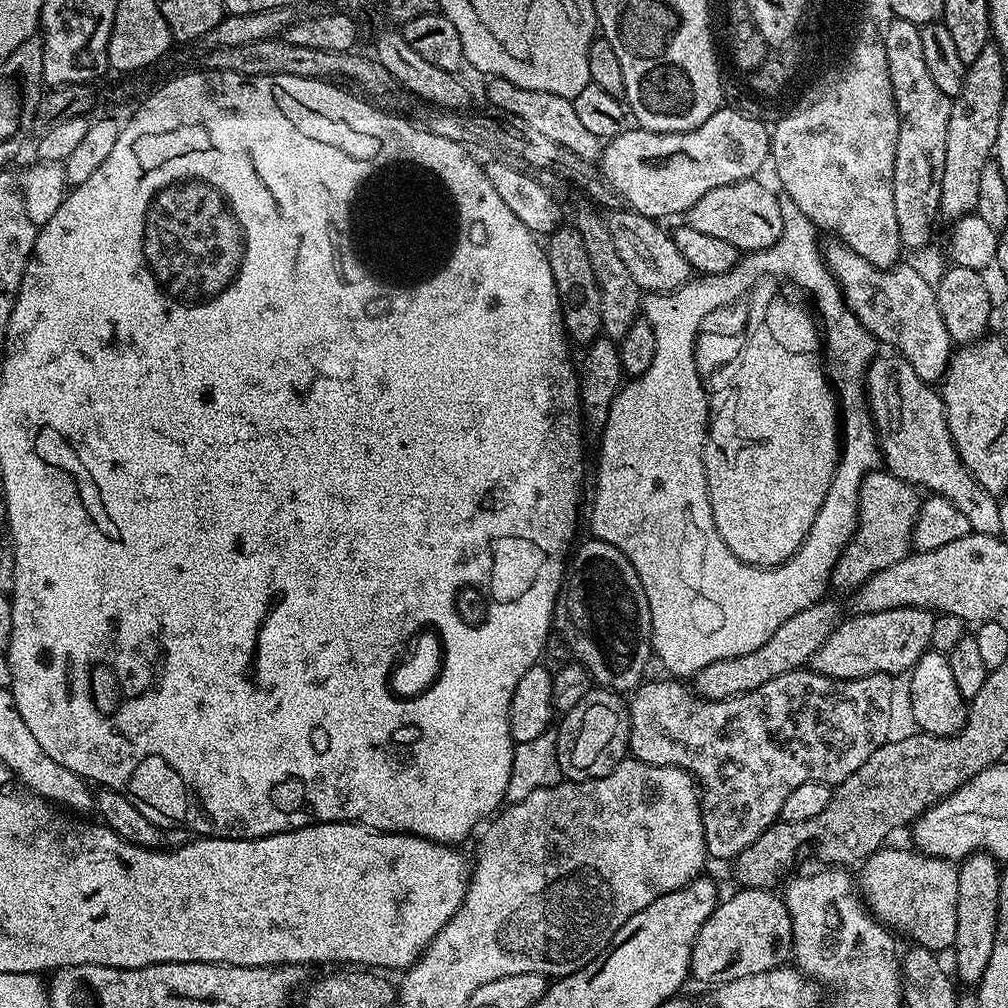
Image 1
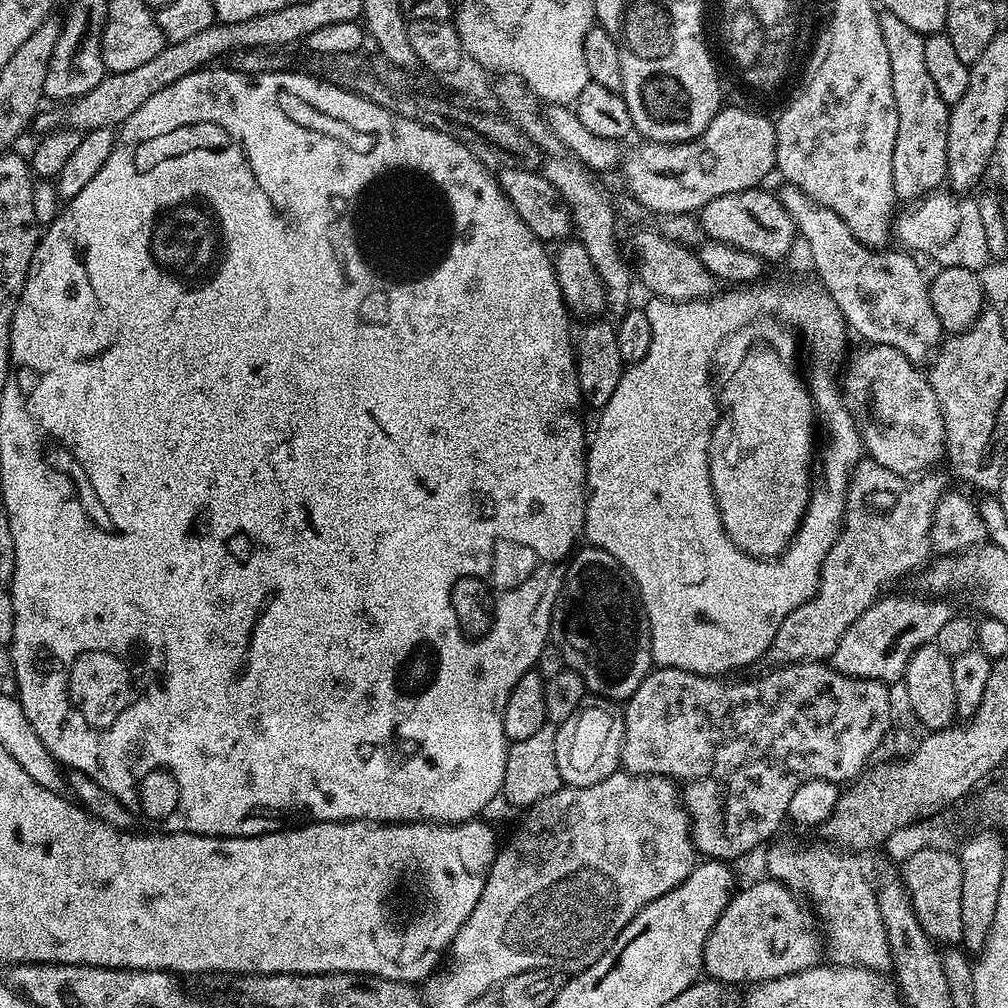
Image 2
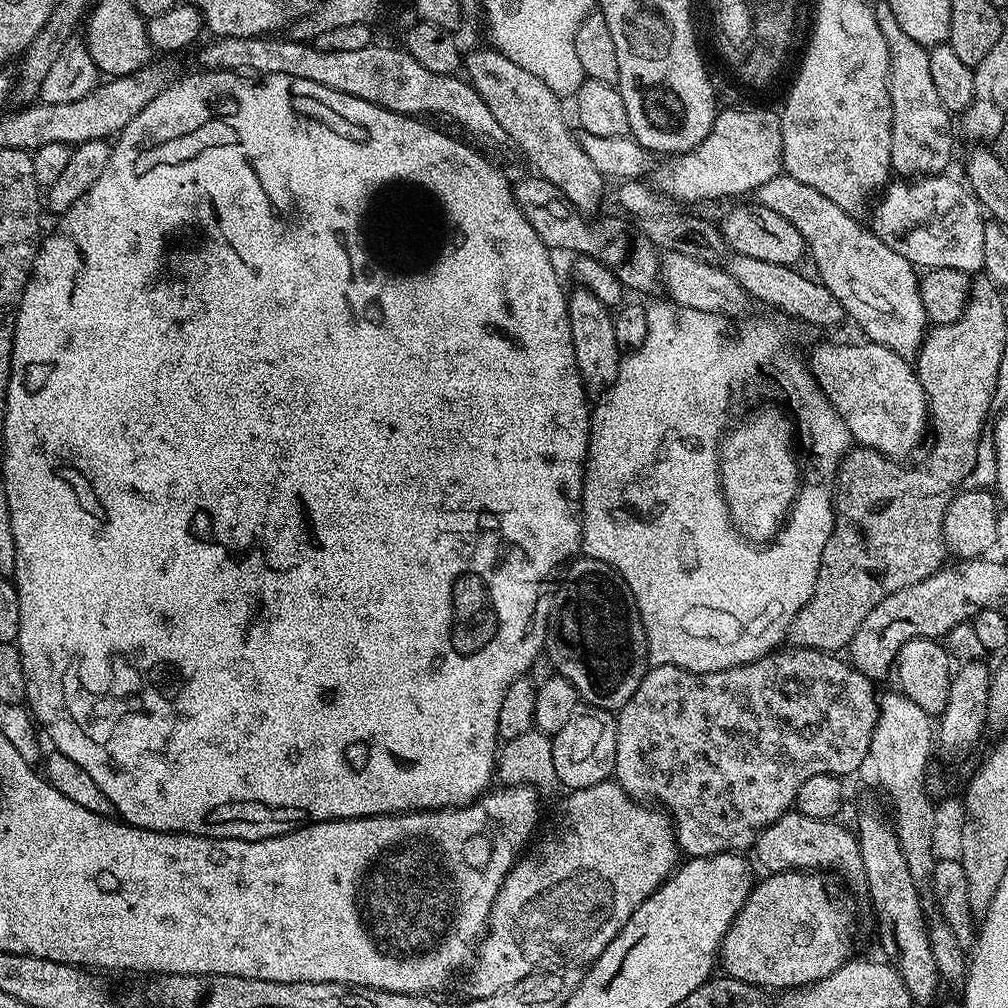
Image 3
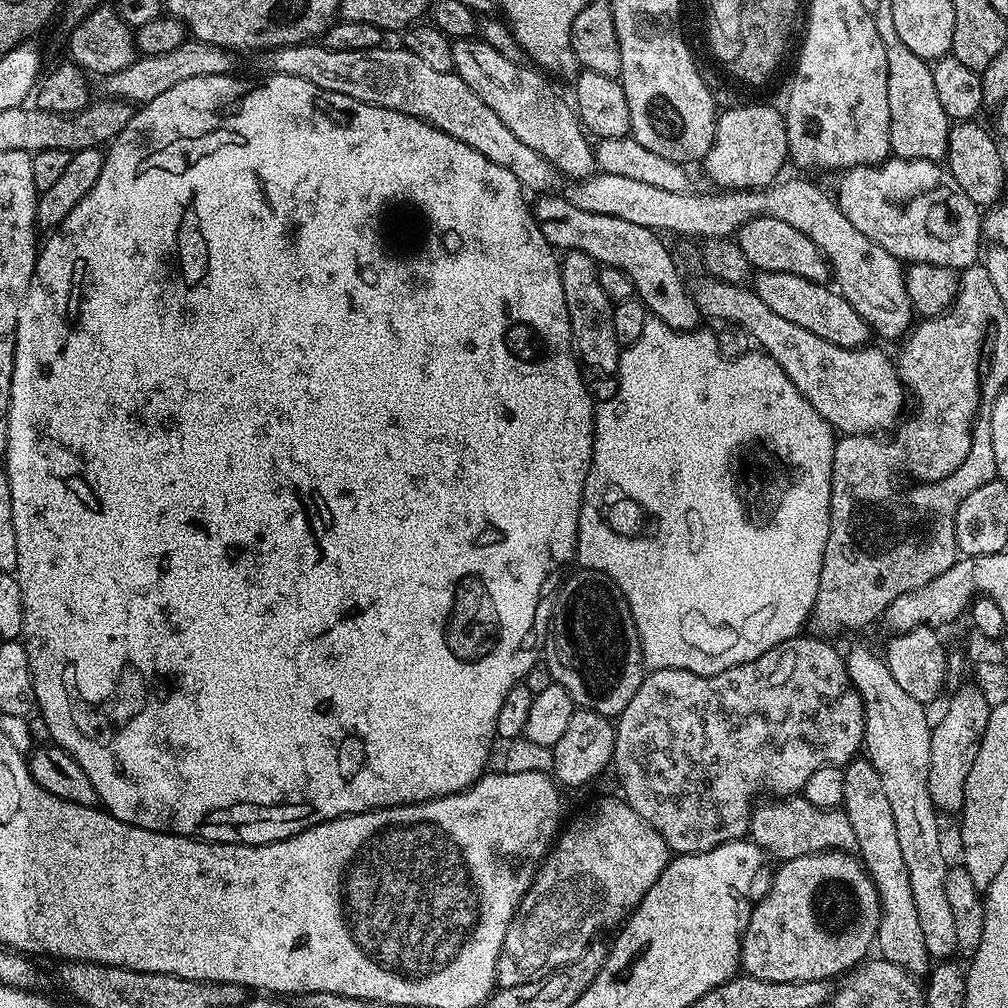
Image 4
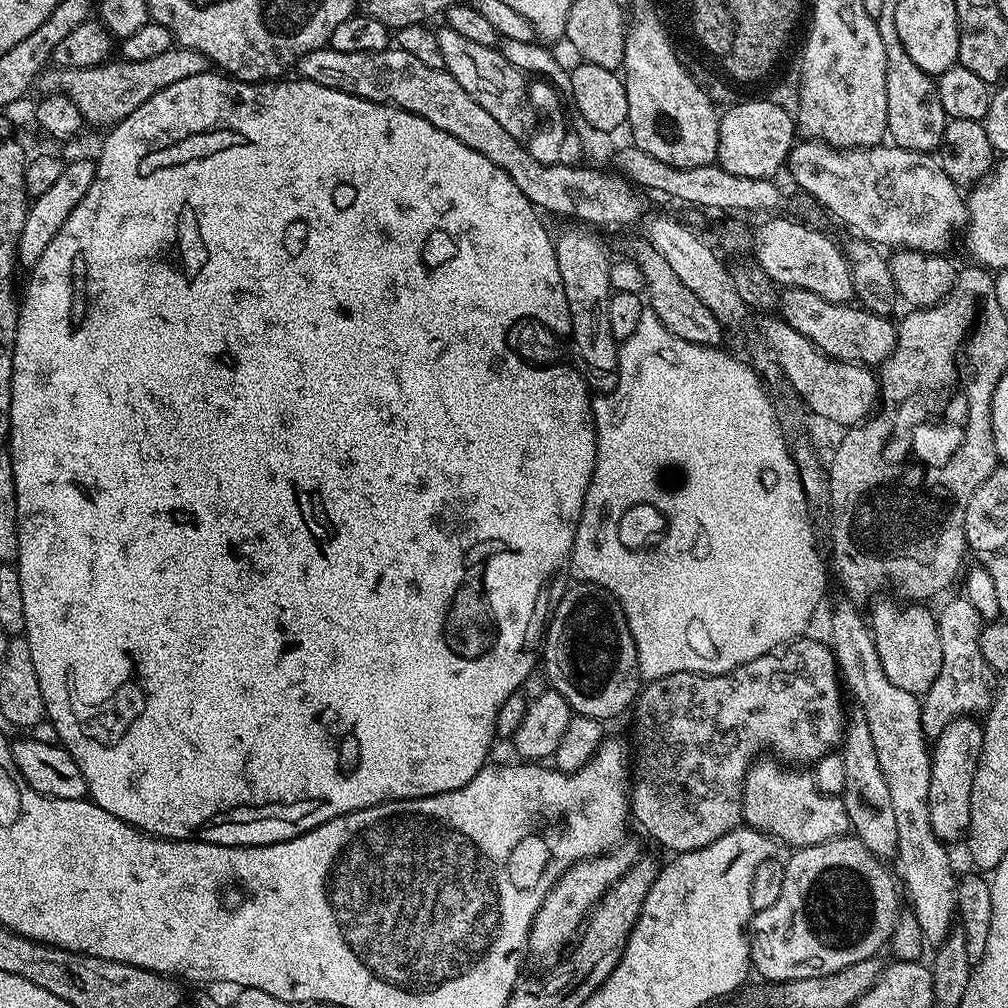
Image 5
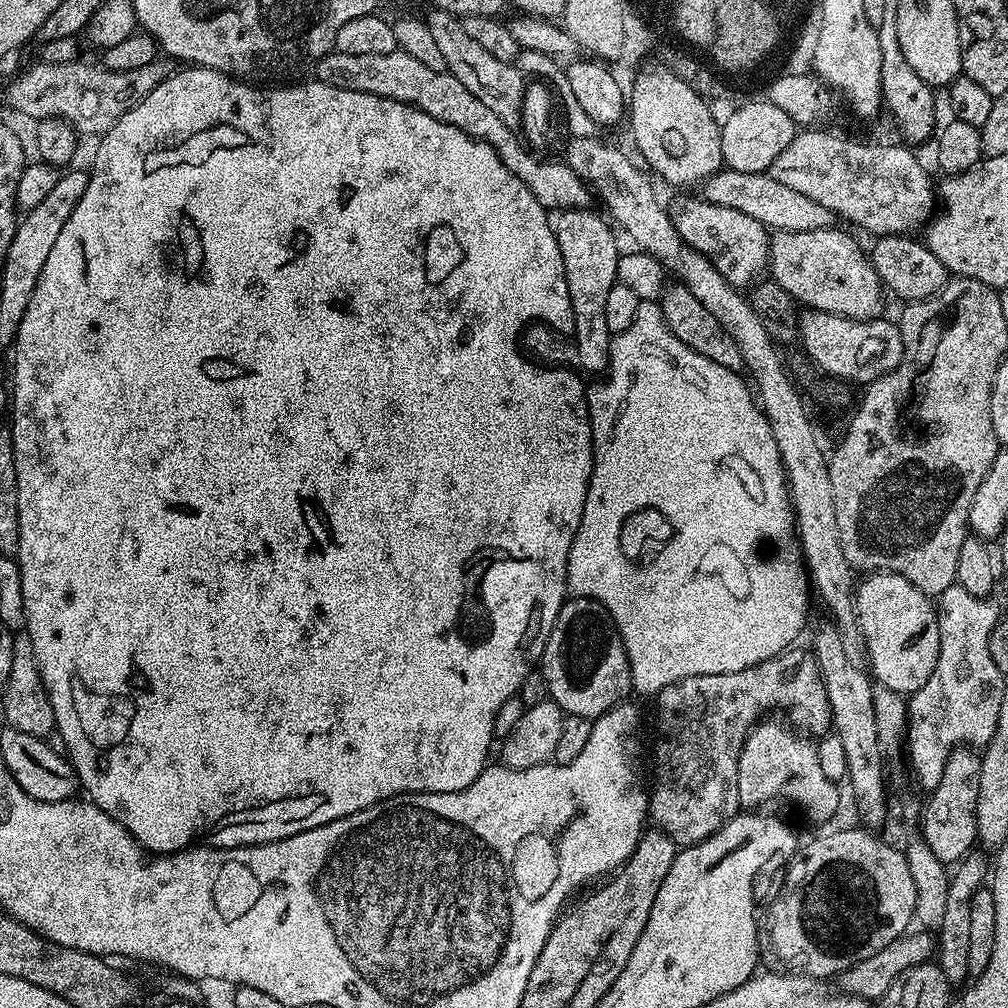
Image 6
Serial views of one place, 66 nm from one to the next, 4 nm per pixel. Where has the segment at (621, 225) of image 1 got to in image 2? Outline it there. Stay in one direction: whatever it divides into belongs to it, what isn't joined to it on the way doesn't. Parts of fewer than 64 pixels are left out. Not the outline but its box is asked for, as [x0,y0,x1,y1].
[632,230,718,300]

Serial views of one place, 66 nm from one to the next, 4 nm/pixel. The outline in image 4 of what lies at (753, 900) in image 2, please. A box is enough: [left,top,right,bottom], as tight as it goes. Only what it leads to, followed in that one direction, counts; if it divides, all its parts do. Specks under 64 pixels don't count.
[740,852,880,982]

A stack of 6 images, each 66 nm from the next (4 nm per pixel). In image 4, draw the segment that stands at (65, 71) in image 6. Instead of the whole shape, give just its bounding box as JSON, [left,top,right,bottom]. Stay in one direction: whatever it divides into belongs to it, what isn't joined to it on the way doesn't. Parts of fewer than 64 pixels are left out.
[103,38,237,106]

